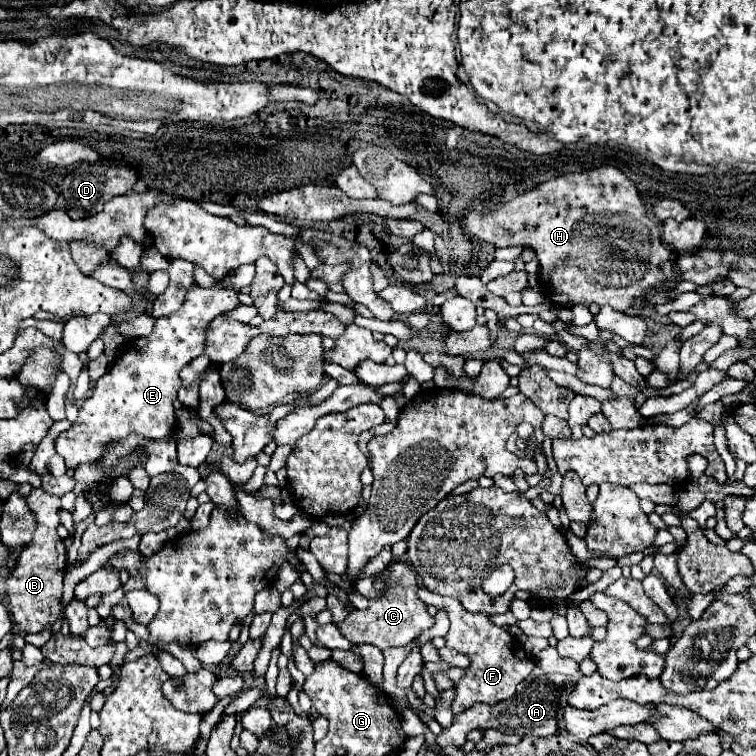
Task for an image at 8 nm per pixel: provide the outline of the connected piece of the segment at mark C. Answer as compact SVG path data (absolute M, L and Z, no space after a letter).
M393 563L389 567L387 577L387 589L379 601L369 601L367 611L353 611L347 615L347 619L339 625L339 631L351 641L351 643L371 643L379 647L381 651L389 647L401 647L415 641L423 631L433 627L435 619L427 613L425 603L417 597L417 573L405 563Z

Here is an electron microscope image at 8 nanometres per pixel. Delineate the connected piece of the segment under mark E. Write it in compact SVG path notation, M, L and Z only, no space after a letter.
M221 281L213 287L193 285L187 291L181 309L159 317L149 337L127 341L113 367L97 379L91 399L79 407L77 423L55 439L55 449L65 459L65 465L75 469L81 463L91 463L103 455L105 443L119 441L133 431L151 439L169 437L177 429L173 399L181 387L179 373L191 359L203 353L203 333L209 321L239 305L237 295L239 291L227 289Z

